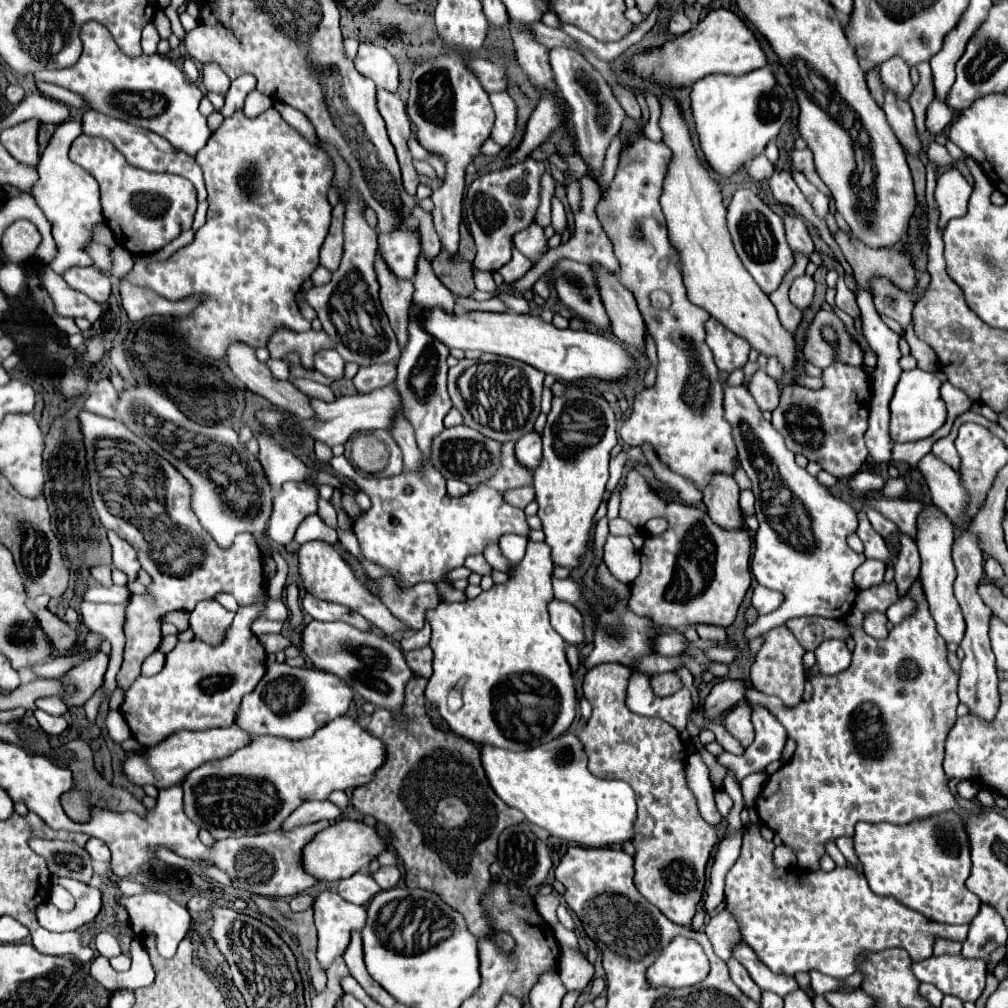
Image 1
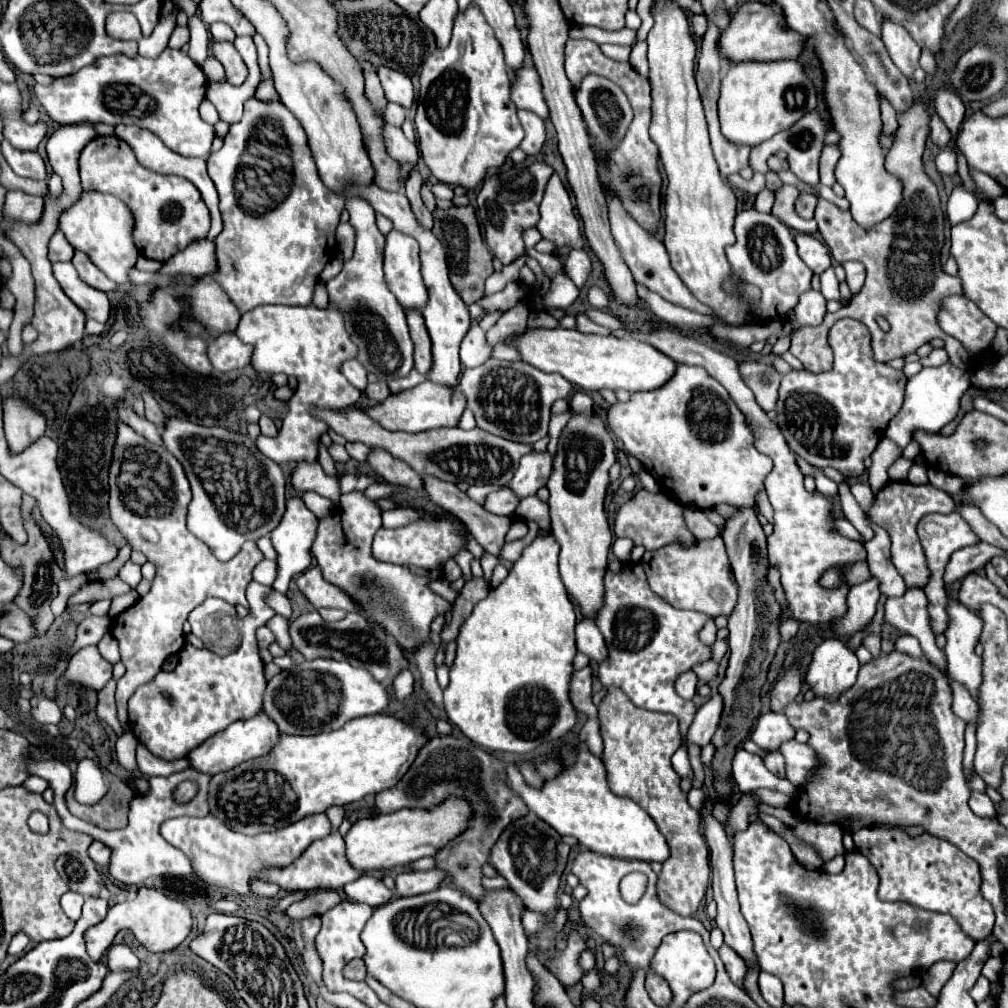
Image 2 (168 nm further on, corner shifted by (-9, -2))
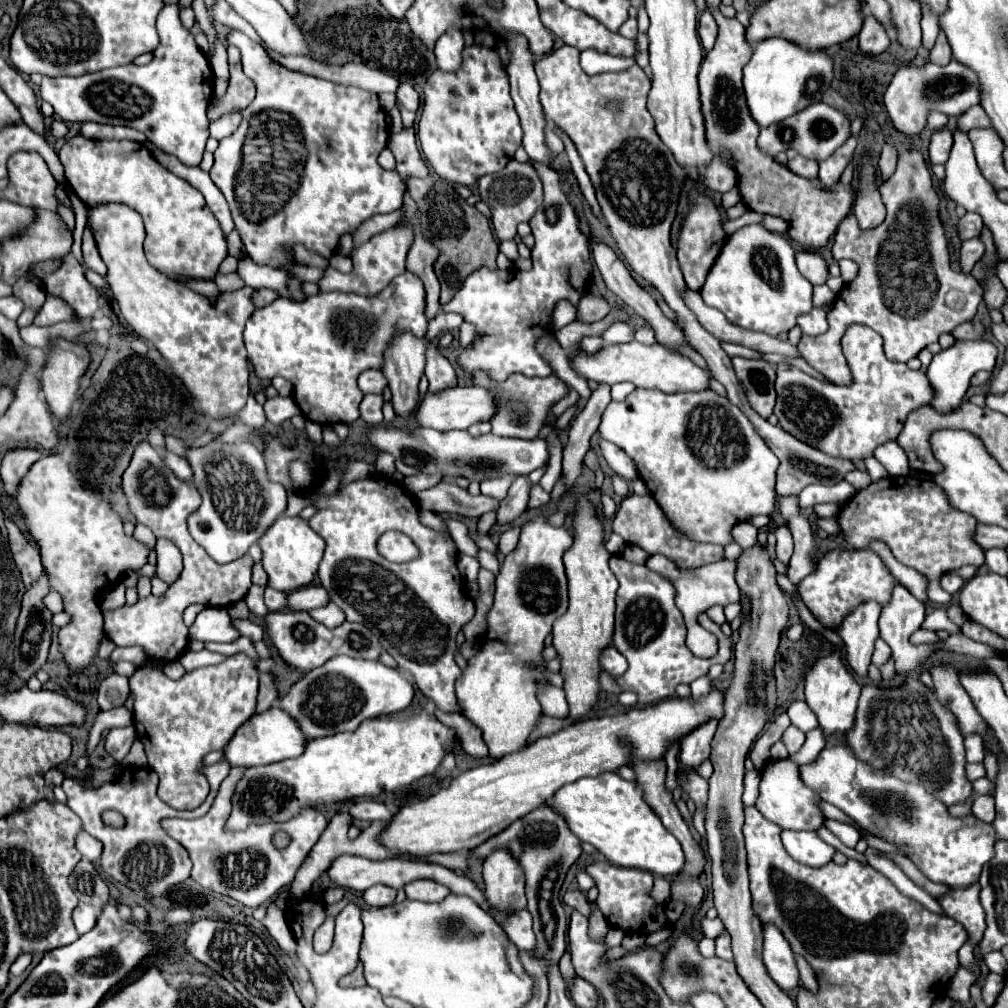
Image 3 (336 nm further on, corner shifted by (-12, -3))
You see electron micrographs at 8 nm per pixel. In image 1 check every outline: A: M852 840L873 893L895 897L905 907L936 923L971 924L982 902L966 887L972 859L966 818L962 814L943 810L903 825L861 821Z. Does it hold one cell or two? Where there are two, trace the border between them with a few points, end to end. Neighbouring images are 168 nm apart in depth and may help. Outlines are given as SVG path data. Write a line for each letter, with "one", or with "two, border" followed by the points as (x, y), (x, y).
A: one

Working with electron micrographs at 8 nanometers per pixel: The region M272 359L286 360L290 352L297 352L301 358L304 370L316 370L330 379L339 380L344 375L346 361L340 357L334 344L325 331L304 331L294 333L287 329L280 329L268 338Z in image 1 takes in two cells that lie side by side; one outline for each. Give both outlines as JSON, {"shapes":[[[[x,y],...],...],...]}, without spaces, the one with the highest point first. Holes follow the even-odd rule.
{"shapes":[[[[280,329],[268,338],[267,348],[269,348],[272,359],[286,360],[286,355],[290,352],[297,352],[301,358],[304,370],[314,370],[313,358],[320,349],[334,348],[334,344],[325,331],[304,331],[294,333],[287,329]]],[[[335,348],[320,349],[313,358],[314,370],[320,371],[330,379],[339,380],[344,375],[346,361],[340,357]]]]}

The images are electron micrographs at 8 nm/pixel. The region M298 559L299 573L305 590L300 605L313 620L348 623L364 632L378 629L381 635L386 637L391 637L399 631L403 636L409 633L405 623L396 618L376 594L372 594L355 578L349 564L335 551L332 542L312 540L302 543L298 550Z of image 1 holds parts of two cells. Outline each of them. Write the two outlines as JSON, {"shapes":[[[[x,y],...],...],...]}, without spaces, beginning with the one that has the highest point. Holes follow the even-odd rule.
{"shapes":[[[[312,540],[302,543],[298,550],[299,573],[304,584],[304,590],[323,601],[339,603],[348,609],[361,614],[364,619],[371,622],[373,629],[378,629],[381,635],[391,637],[394,633],[401,632],[403,636],[408,634],[408,627],[403,621],[396,618],[387,606],[372,594],[361,582],[355,578],[349,564],[335,551],[332,542]]],[[[304,592],[304,597],[300,600],[301,608],[305,613],[309,614],[313,620],[321,622],[339,621],[352,625],[359,631],[369,632],[373,630],[373,626],[368,619],[364,619],[361,614],[348,609],[339,603],[331,603],[323,601],[315,597],[313,594]]]]}

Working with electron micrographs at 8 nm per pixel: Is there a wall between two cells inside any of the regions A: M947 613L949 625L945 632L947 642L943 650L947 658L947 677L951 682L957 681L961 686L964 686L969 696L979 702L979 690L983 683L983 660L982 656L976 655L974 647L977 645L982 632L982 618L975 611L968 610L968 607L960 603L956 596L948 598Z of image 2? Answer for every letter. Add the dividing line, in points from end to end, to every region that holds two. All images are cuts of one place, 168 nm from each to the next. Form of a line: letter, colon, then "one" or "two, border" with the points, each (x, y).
A: one

